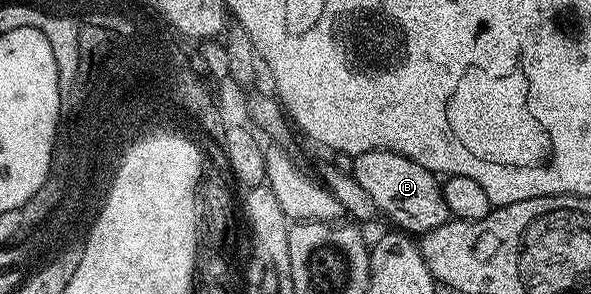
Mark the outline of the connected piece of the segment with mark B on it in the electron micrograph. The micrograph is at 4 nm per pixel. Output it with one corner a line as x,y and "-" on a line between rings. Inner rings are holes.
369,151
353,156
352,174
360,181
364,193
376,201
379,212
394,222
393,226
403,233
421,237
426,232
444,225
451,218
448,205
442,196
442,183
433,171
416,165
408,157
391,151

